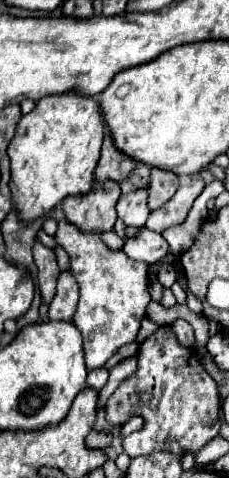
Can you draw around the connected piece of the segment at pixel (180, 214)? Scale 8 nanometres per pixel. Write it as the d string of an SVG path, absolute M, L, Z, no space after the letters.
M195 176L195 180L191 184L181 186L177 190L177 194L165 206L161 206L157 212L149 214L149 218L145 222L145 228L161 234L163 230L167 230L171 226L183 224L191 206L193 206L193 202L195 202L195 198L203 192L203 186L205 186L205 182L199 176Z

